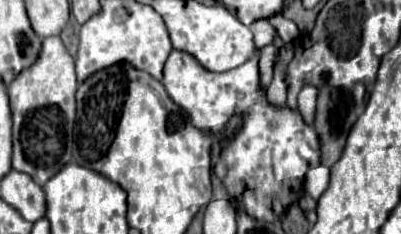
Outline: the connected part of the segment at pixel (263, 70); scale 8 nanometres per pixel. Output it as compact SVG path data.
M274 44L260 50L260 74L262 74L264 88L272 82L272 70L274 70L274 62L276 62L276 52L278 52L278 48Z

